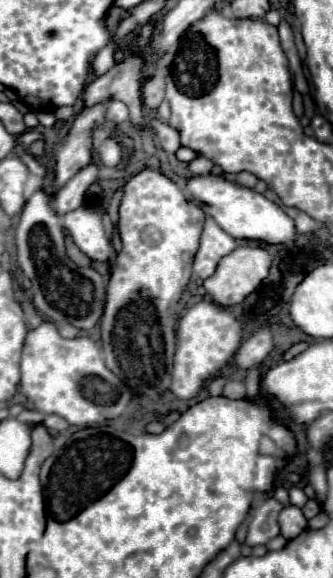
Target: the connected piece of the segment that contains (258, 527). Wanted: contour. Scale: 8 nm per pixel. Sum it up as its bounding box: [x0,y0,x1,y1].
[246,498,284,546]

